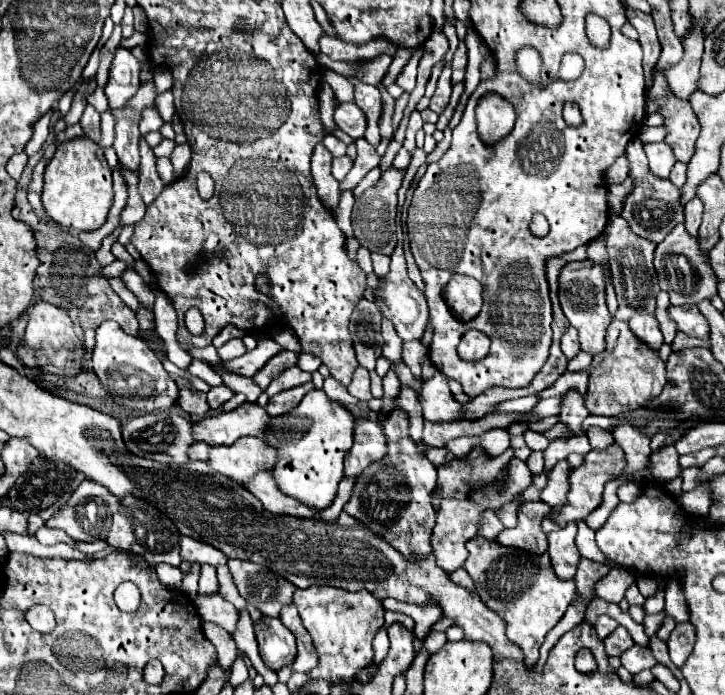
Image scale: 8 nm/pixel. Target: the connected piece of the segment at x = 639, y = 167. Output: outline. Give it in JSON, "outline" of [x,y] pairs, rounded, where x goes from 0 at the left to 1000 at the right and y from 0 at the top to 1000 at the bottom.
{"outline":[[[872,200],[863,213],[863,222],[869,230],[869,256],[874,256],[877,273],[863,285],[858,314],[863,314],[863,319],[874,331],[874,337],[880,337],[883,342],[891,342],[902,351],[910,351],[919,342],[919,334],[924,334],[924,328],[943,319],[943,299],[938,294],[941,273],[932,271],[924,259],[908,256],[897,247],[894,227],[886,213],[886,201]]]}

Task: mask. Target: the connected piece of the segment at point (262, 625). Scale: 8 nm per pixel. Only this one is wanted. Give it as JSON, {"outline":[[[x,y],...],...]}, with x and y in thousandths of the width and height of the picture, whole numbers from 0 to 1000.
{"outline":[[[361,886],[350,895],[350,909],[367,961],[383,967],[406,953],[408,918],[383,889]]]}

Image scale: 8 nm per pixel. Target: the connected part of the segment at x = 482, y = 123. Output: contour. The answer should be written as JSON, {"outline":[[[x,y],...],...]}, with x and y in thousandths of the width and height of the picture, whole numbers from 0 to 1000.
{"outline":[[[670,135],[657,153],[659,196],[670,210],[698,199],[709,184],[709,155],[687,135]]]}

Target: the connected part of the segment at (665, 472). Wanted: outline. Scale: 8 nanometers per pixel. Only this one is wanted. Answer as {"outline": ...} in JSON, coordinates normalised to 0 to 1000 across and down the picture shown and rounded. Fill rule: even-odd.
{"outline":[[[919,642],[910,650],[897,656],[899,668],[902,668],[902,685],[913,688],[916,694],[930,691],[941,682],[941,673],[935,668],[935,650],[930,642]]]}

